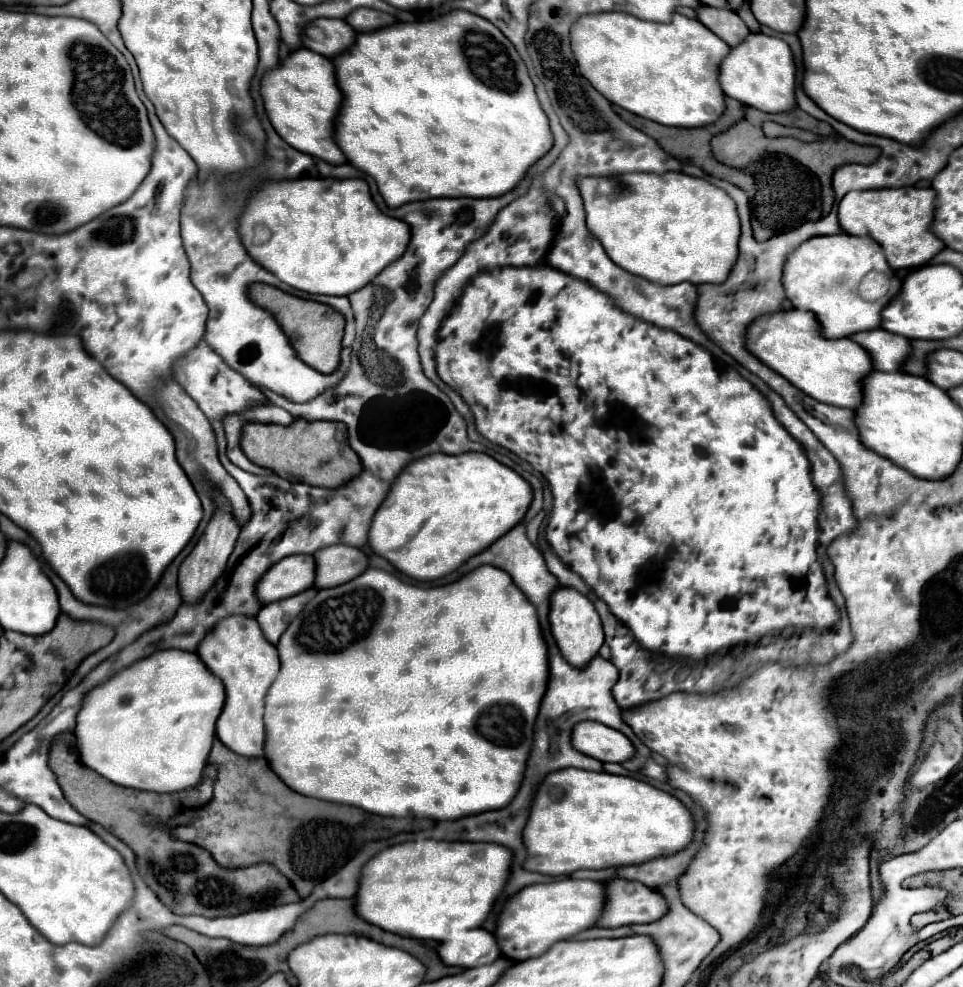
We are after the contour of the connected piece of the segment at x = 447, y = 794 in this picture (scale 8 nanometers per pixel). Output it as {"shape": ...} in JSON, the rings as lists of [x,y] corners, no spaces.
{"shape":[[[485,565],[467,577],[443,587],[417,587],[401,581],[383,569],[367,569],[355,581],[335,589],[323,589],[295,617],[277,645],[281,657],[281,673],[265,697],[265,755],[283,781],[301,795],[329,803],[353,805],[383,817],[429,817],[433,821],[455,821],[485,811],[507,807],[519,791],[525,761],[533,745],[533,727],[541,699],[549,681],[549,653],[541,633],[535,605],[513,583],[513,579],[497,567]]]}

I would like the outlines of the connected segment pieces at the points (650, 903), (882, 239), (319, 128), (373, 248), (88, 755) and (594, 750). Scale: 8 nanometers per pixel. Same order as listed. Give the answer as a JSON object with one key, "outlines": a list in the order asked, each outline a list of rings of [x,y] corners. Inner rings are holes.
{"outlines":[[[[607,881],[607,917],[599,927],[619,927],[627,923],[653,923],[665,917],[669,905],[657,889],[637,881]]],[[[901,187],[901,189],[875,189],[875,191],[851,191],[839,203],[839,223],[849,235],[869,235],[875,239],[893,271],[915,269],[927,265],[943,249],[943,241],[937,239],[929,225],[933,221],[933,189]]],[[[299,49],[281,61],[275,69],[267,71],[261,79],[261,95],[265,111],[275,131],[295,149],[319,157],[331,165],[347,163],[343,151],[335,141],[335,117],[341,109],[341,89],[337,85],[333,61]]],[[[325,177],[273,181],[257,187],[239,219],[239,235],[255,263],[299,291],[319,295],[351,295],[357,289],[363,289],[387,265],[397,261],[411,241],[409,225],[379,211],[365,179]]],[[[179,649],[157,651],[151,657],[123,669],[85,697],[75,729],[81,761],[121,787],[157,793],[177,793],[195,787],[203,777],[215,737],[215,723],[221,715],[223,703],[223,681],[207,669],[197,653],[183,653]]],[[[581,721],[573,729],[571,743],[603,763],[625,763],[635,757],[633,743],[621,731],[595,721]]]]}

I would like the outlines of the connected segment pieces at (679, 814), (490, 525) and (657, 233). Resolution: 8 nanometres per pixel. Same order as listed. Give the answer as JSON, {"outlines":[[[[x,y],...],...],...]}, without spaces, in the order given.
{"outlines":[[[[561,769],[541,783],[523,839],[529,851],[525,869],[545,875],[571,875],[579,869],[641,865],[691,845],[695,819],[671,793],[647,781],[611,773]]],[[[433,453],[411,461],[395,479],[387,501],[375,513],[371,549],[403,575],[435,581],[509,533],[523,521],[531,501],[531,485],[487,453]]],[[[627,173],[621,177],[585,177],[577,181],[581,197],[585,201],[585,211],[587,211],[587,227],[591,229],[591,233],[601,241],[605,253],[611,257],[613,263],[617,263],[621,269],[629,271],[631,275],[637,277],[645,277],[647,281],[659,283],[659,285],[675,285],[675,283],[683,283],[689,281],[693,285],[701,285],[701,283],[723,283],[723,279],[729,277],[735,261],[737,261],[737,243],[741,237],[741,223],[739,223],[739,215],[735,209],[735,201],[731,197],[727,197],[727,193],[723,193],[719,187],[711,185],[705,179],[697,179],[697,177],[689,177],[685,173],[663,173],[663,175],[655,175],[655,173]]]]}

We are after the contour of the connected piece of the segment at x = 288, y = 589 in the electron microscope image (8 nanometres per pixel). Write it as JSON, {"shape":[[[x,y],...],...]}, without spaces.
{"shape":[[[291,555],[271,567],[259,583],[259,599],[265,603],[299,595],[315,585],[315,557]]]}

